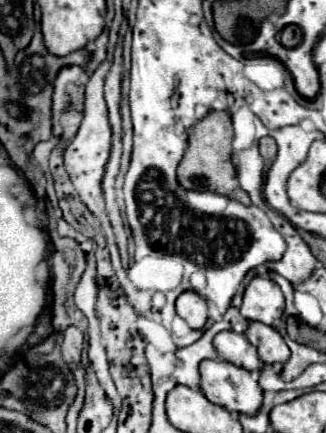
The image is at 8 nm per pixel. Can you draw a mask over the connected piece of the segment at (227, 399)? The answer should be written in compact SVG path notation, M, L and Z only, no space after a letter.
M201 361L201 389L205 397L231 411L255 415L263 403L263 391L255 375L225 361Z

